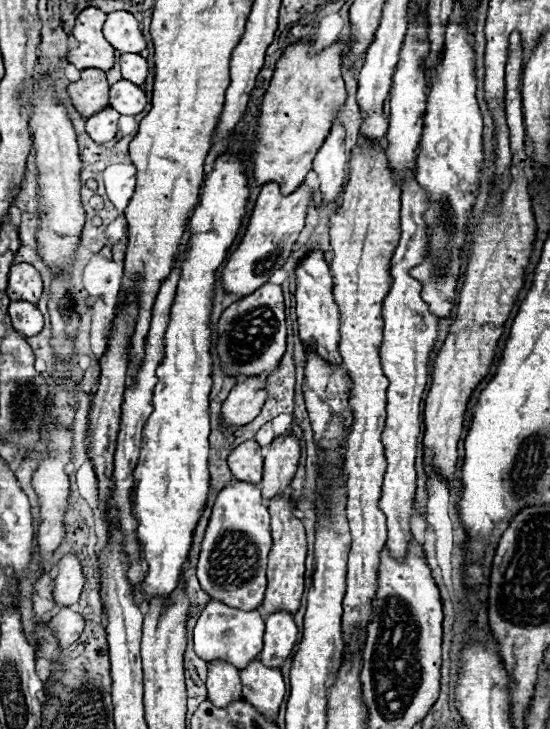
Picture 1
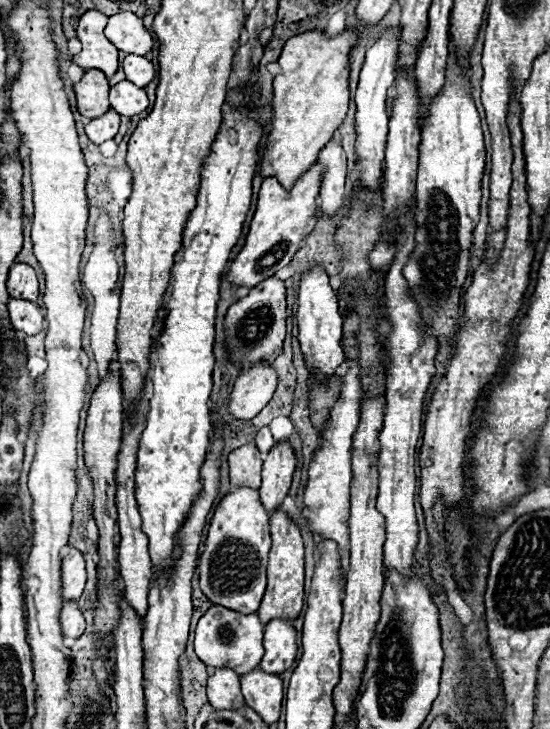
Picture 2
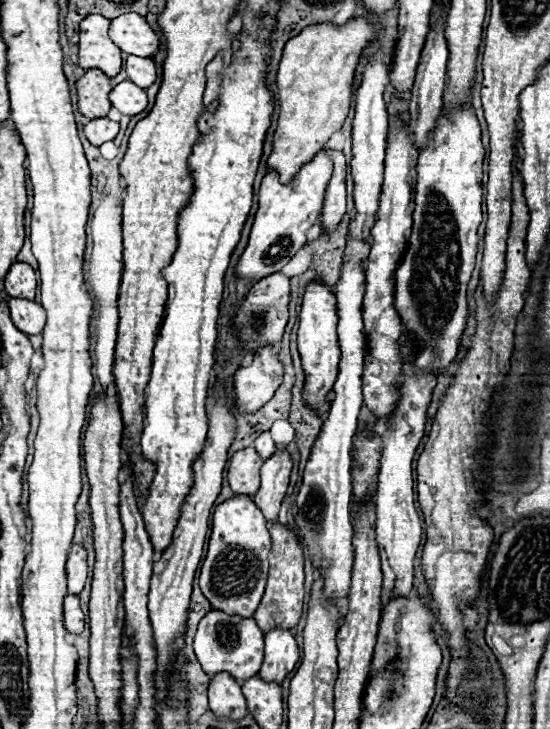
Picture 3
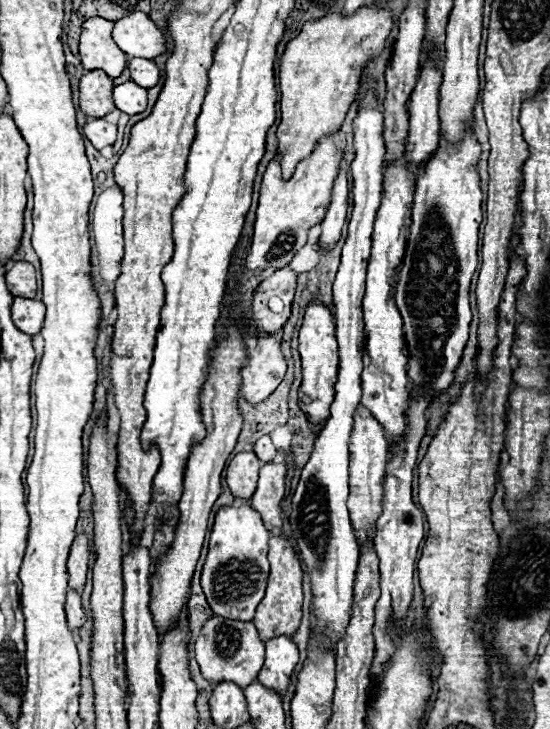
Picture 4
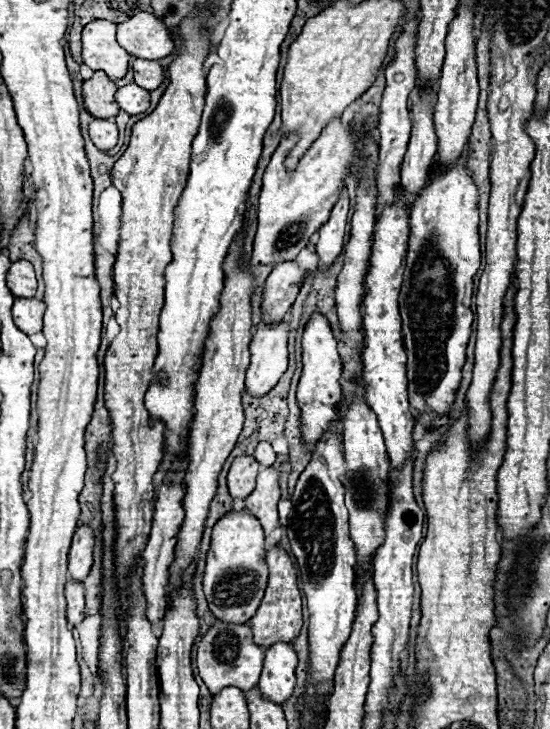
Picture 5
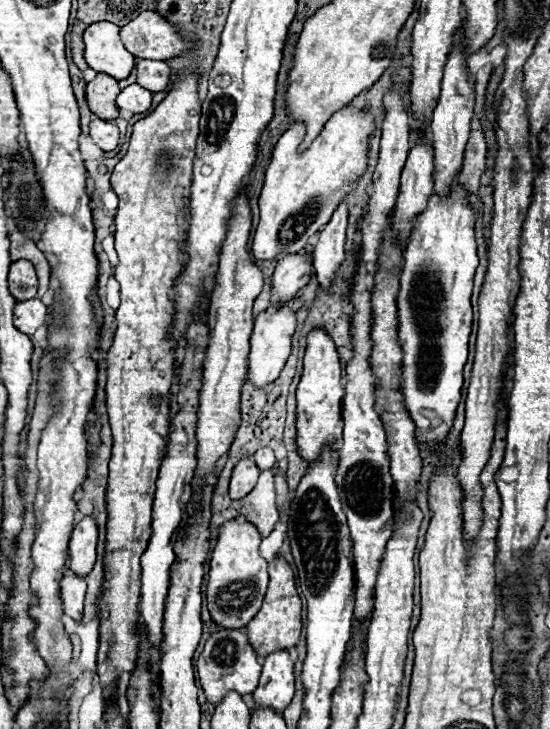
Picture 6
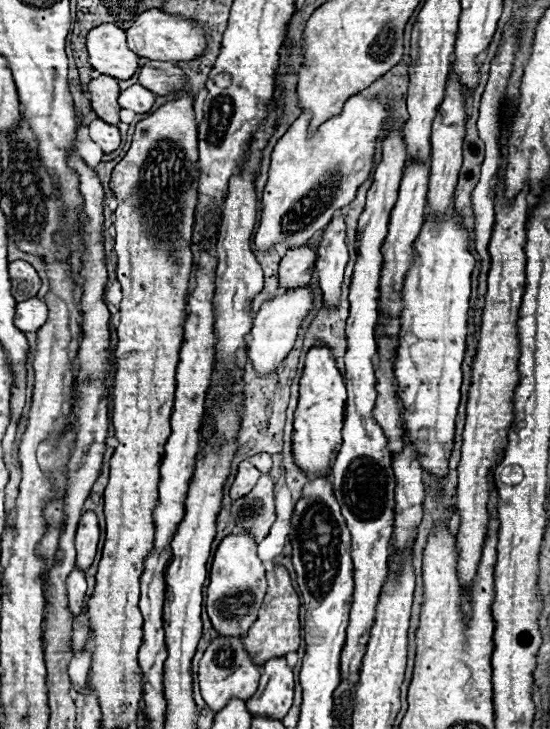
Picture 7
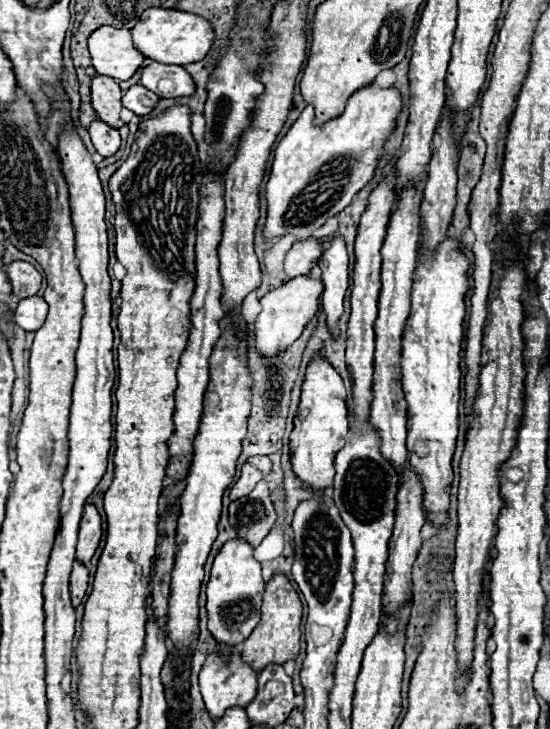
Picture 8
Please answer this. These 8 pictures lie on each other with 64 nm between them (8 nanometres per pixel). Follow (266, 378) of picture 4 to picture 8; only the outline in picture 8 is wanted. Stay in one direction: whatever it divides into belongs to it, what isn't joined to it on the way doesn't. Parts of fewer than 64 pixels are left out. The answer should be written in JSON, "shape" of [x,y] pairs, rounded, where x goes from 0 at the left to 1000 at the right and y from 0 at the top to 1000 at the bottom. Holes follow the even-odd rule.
{"shape":[[[545,379],[538,384],[520,384],[509,395],[487,401],[473,417],[476,428],[469,431],[458,455],[465,461],[465,483],[476,488],[476,494],[495,494],[509,483],[516,483],[553,453],[560,439],[578,425],[578,412],[585,403],[585,387],[571,384],[567,379]]]}

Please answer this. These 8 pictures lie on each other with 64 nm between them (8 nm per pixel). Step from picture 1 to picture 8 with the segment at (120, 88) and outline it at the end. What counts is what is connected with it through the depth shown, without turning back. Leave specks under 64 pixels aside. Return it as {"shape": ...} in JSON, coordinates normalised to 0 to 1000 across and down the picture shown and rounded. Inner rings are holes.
{"shape":[[[247,115],[247,118],[236,118],[225,132],[222,132],[222,145],[240,151],[247,159],[262,159],[262,156],[273,156],[276,148],[287,143],[291,132],[284,132],[280,126],[265,123],[262,118]]]}

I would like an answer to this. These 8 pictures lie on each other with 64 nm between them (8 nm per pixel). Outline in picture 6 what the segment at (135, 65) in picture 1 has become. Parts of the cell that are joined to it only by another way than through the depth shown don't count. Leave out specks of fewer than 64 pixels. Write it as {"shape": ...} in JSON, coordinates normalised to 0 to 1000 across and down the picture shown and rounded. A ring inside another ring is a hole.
{"shape":[[[255,82],[247,88],[247,112],[258,121],[269,121],[273,126],[291,126],[302,123],[309,115],[313,96],[305,93],[302,85],[291,82]]]}

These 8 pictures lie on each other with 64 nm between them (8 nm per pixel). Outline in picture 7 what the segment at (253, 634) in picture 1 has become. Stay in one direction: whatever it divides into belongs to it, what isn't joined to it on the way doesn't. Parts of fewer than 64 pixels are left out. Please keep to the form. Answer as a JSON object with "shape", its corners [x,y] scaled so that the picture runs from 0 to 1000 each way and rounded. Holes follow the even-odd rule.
{"shape":[[[393,872],[371,892],[371,900],[364,903],[364,949],[389,977],[407,971],[411,963],[425,955],[433,955],[436,960],[451,960],[462,952],[462,944],[469,944],[469,927],[473,914],[458,908],[436,872]]]}

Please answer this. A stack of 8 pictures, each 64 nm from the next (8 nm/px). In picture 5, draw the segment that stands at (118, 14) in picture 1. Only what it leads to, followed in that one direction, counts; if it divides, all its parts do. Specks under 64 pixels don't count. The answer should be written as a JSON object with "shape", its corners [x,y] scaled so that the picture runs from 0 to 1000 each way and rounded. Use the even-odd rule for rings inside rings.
{"shape":[[[251,16],[229,30],[215,33],[211,55],[236,77],[251,80],[287,82],[316,69],[309,44],[273,16]]]}

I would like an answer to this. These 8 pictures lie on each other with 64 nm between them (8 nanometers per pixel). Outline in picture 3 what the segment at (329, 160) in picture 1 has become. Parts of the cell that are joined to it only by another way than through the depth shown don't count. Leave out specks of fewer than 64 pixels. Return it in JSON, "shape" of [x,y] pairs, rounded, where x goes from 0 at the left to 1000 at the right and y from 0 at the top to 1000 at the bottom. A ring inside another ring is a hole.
{"shape":[[[593,206],[607,225],[607,236],[600,241],[589,285],[585,285],[585,307],[593,316],[607,316],[622,296],[629,294],[629,219],[615,206]]]}

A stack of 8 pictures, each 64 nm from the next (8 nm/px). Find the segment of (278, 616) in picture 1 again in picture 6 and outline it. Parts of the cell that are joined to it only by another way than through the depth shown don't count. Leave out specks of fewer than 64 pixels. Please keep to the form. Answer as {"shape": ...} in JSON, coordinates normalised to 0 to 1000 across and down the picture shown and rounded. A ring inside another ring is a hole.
{"shape":[[[502,892],[480,903],[473,938],[462,947],[462,966],[491,966],[516,974],[535,955],[535,908],[524,892]]]}

